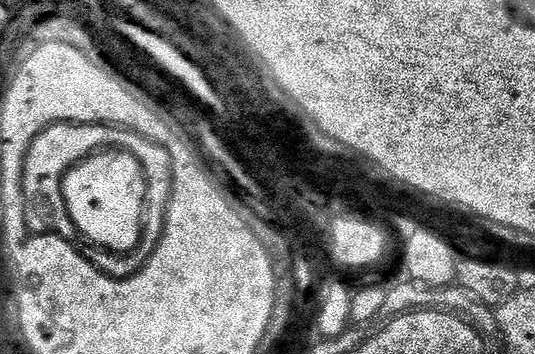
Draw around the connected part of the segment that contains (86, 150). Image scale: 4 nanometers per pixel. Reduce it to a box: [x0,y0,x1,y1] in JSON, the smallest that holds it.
[22,123,172,279]

